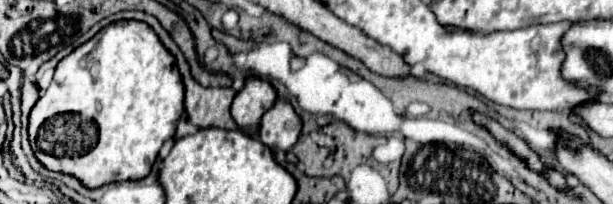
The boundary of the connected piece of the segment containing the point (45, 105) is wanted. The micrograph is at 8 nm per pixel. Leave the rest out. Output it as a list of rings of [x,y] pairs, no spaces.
[[[120,20],[102,28],[94,38],[58,62],[52,84],[30,110],[28,138],[34,156],[44,168],[70,174],[86,188],[100,188],[118,180],[146,178],[162,144],[174,136],[174,122],[182,112],[184,84],[172,54],[160,44],[158,36],[148,24],[136,20]]]

